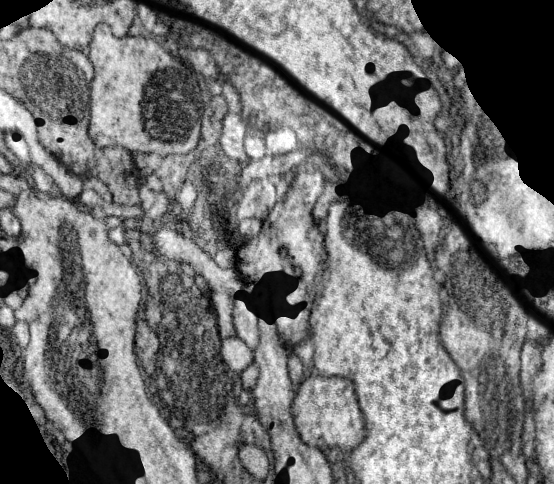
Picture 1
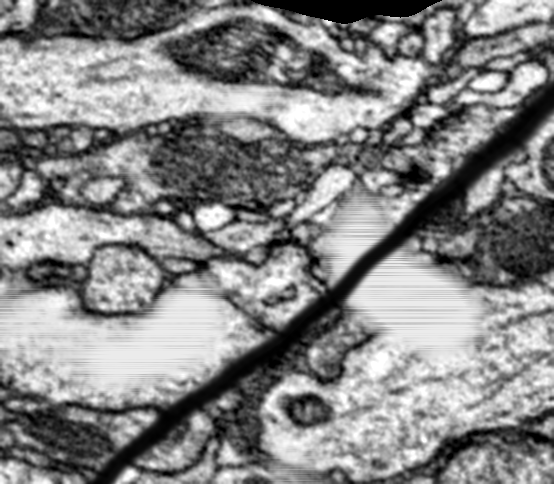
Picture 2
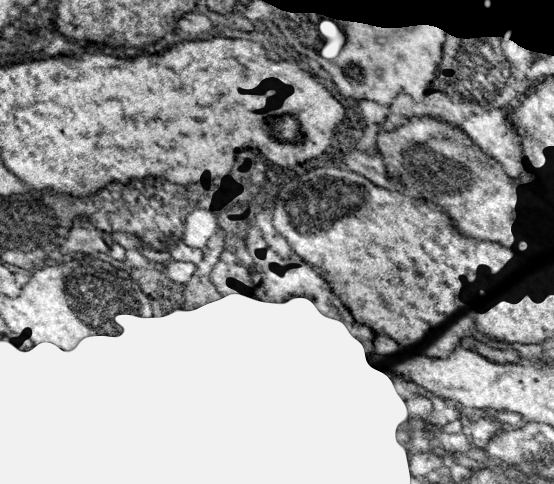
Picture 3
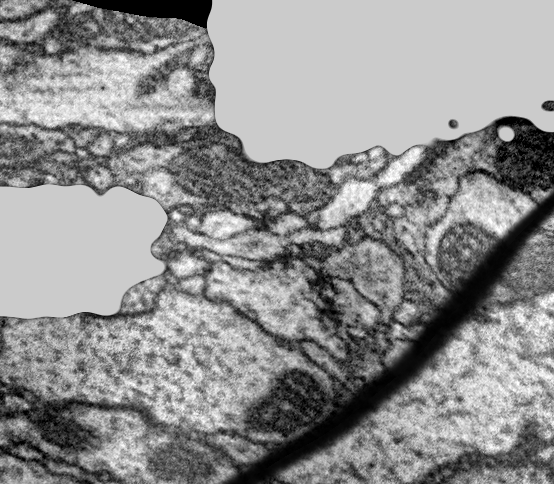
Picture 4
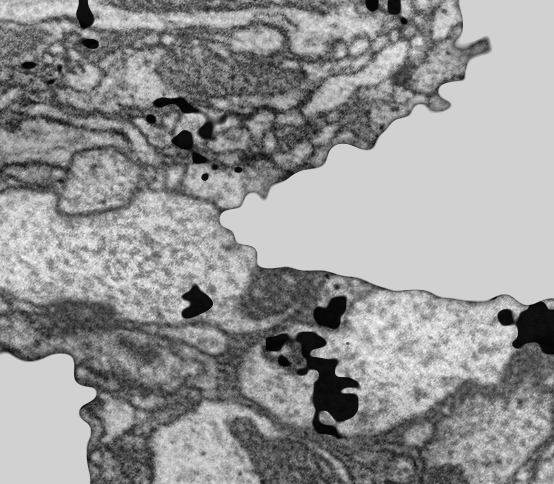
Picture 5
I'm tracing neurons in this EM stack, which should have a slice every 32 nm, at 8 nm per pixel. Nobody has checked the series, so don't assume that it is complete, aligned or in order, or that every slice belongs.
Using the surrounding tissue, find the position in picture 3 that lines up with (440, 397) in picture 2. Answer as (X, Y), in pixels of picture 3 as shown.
(150, 100)

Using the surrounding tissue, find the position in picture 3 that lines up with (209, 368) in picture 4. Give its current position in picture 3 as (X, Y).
(386, 257)

